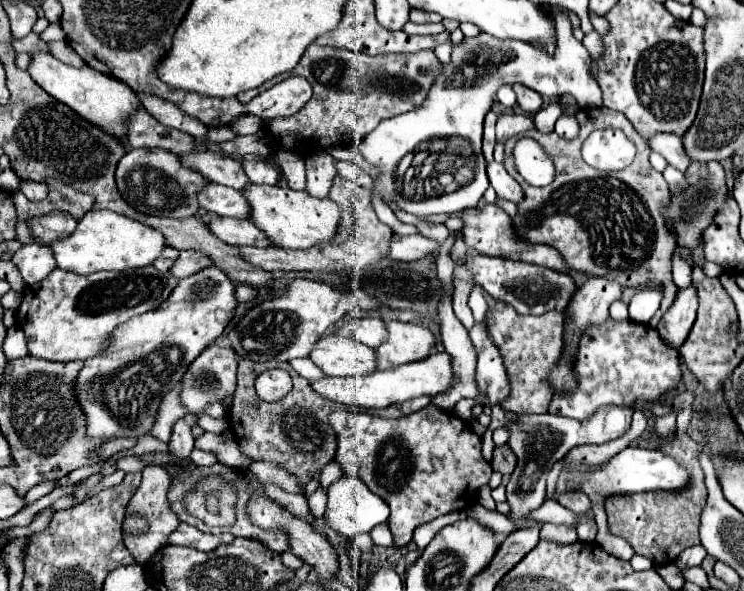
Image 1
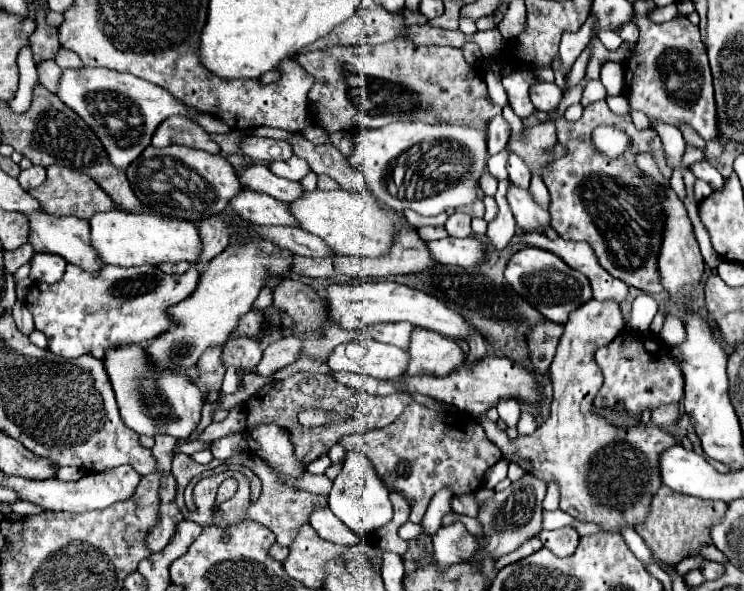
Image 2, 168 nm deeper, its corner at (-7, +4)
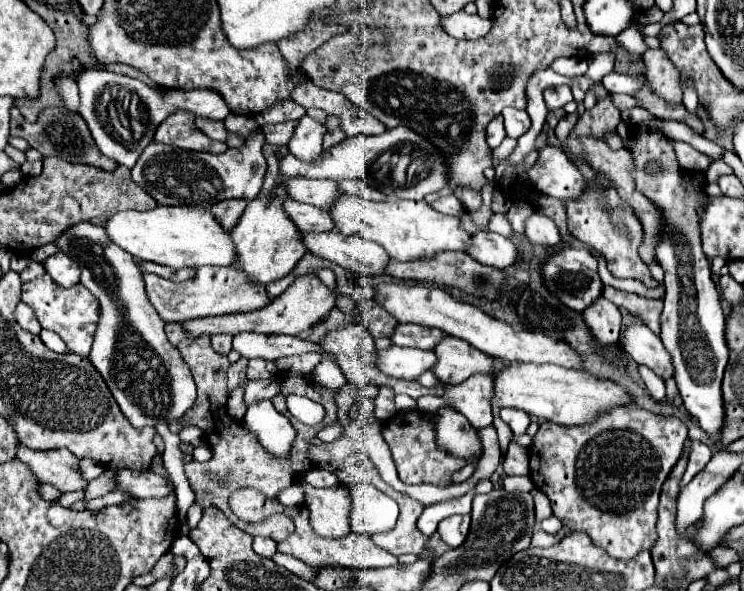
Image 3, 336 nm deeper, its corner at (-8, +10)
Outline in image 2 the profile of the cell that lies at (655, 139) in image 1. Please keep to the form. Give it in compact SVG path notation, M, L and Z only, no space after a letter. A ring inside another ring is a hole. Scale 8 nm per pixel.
M707 160L695 162L695 164L691 166L691 172L693 172L699 180L705 180L715 192L717 192L717 190L723 190L723 186L725 186L725 178L723 178Z

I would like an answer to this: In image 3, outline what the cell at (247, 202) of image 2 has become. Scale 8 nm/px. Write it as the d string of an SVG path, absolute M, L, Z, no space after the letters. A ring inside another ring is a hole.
M292 198L284 200L282 208L300 232L326 232L326 230L332 230L332 218L322 208L302 204L302 202L296 202Z

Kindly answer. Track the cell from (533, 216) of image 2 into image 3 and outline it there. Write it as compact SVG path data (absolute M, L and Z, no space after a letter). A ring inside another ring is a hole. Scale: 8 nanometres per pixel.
M534 212L528 220L526 220L526 228L524 234L528 240L538 242L544 248L556 248L560 244L560 230L556 226L556 222L548 216L542 216L538 212Z

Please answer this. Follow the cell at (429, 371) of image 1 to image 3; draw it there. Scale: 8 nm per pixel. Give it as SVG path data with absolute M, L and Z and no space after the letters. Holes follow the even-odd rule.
M510 362L504 370L494 374L492 406L520 408L542 420L550 420L564 426L578 426L592 422L600 412L612 406L630 402L630 394L610 380L598 380L582 370L568 370L556 364L520 364Z

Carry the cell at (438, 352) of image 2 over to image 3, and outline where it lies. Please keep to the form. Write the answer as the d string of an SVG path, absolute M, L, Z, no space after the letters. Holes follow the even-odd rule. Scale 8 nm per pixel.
M446 336L446 340L440 340L432 348L432 352L436 352L438 358L434 364L436 368L432 368L432 372L438 380L444 380L444 384L460 384L476 372L494 372L490 356L460 338Z

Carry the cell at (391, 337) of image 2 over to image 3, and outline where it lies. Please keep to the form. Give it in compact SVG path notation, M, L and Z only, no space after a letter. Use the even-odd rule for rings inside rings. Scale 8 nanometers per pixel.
M398 324L390 336L392 344L398 346L412 346L412 348L422 348L430 350L434 348L436 342L440 342L446 334L436 330L436 328L426 328L422 324Z

